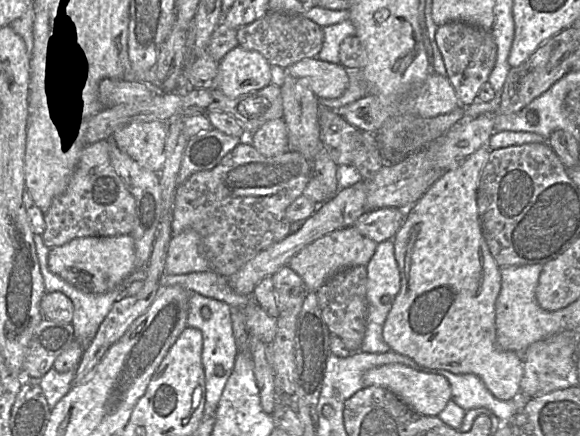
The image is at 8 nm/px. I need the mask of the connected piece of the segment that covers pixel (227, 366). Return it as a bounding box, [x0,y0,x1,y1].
[187,292,238,415]

